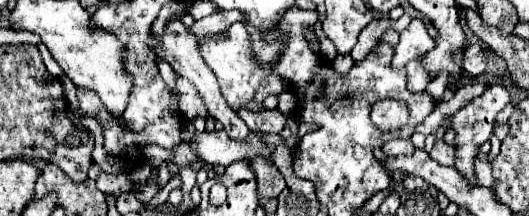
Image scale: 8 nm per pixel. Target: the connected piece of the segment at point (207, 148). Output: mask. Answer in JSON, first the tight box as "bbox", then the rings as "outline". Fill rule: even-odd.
{"bbox":[190,130,276,166],"outline":[[[224,130],[202,132],[196,142],[190,142],[190,146],[208,164],[222,164],[222,166],[230,166],[236,160],[248,160],[252,158],[252,154],[260,154],[272,160],[272,154],[276,150],[276,146],[268,146],[264,142],[260,132],[250,132],[248,142],[236,142]]]}

